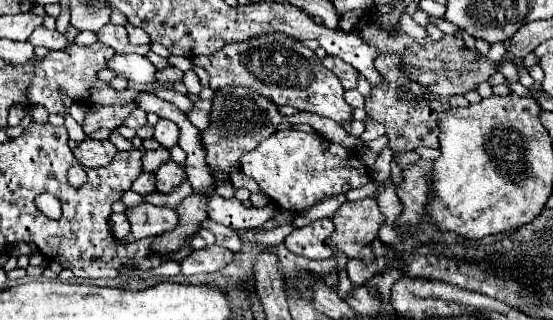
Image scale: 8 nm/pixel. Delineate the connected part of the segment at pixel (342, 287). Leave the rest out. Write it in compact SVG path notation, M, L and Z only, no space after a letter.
M344 269L339 270L339 286L337 286L337 294L345 300L346 296L349 295L353 287L352 282L348 278L347 272Z

